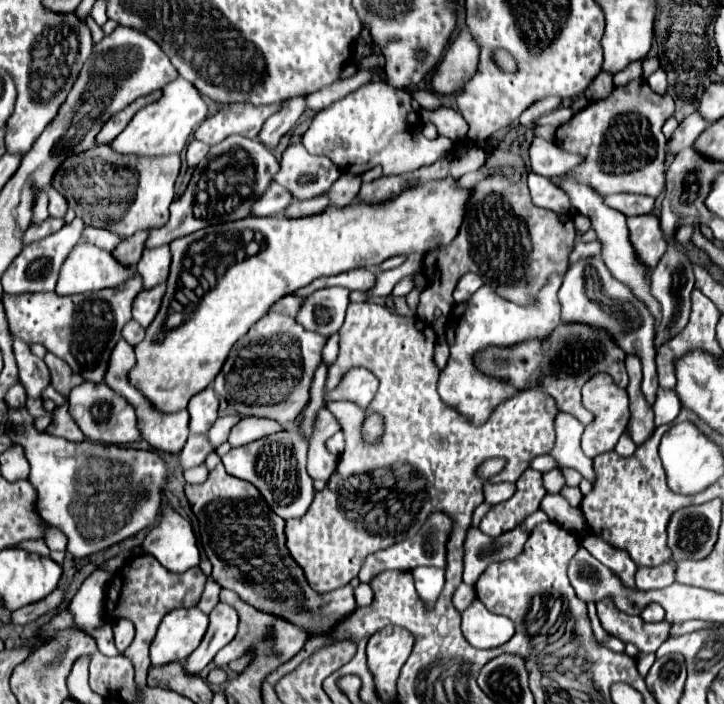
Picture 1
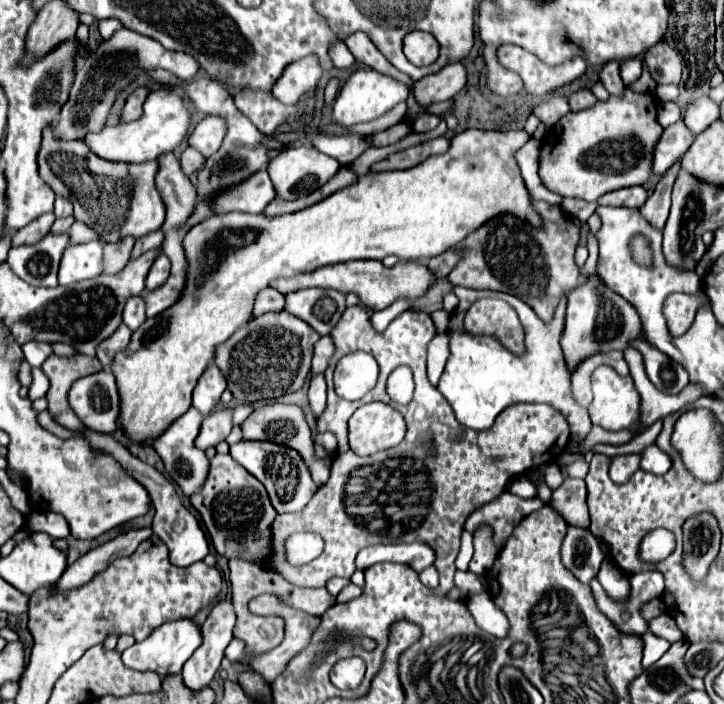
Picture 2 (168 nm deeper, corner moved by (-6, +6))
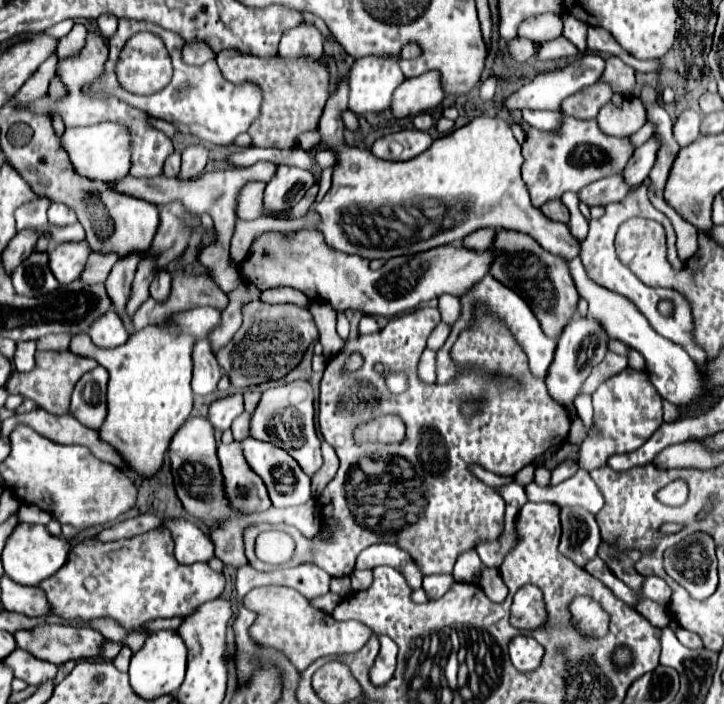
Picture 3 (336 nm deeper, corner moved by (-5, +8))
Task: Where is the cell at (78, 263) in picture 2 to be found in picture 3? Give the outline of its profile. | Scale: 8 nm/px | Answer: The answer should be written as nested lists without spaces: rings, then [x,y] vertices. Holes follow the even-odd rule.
[[[85,240],[63,242],[63,244],[57,244],[53,250],[49,250],[49,268],[53,276],[59,280],[59,284],[67,284],[79,278],[89,252],[91,248],[87,246]]]

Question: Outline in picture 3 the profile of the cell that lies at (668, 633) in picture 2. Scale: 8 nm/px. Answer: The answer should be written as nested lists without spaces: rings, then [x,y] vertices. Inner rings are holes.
[[[679,628],[679,630],[675,632],[675,636],[677,636],[679,642],[681,642],[683,646],[687,646],[687,648],[703,648],[701,638],[699,638],[697,634],[693,634],[693,632],[687,632],[687,630]]]

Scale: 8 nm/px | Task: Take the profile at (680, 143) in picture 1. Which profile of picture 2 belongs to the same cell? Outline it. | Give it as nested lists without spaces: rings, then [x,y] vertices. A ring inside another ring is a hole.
[[[678,120],[676,124],[668,126],[660,138],[660,144],[656,144],[656,160],[654,160],[654,172],[656,176],[662,176],[666,170],[670,170],[684,152],[694,142],[694,134],[684,124],[684,120]]]

